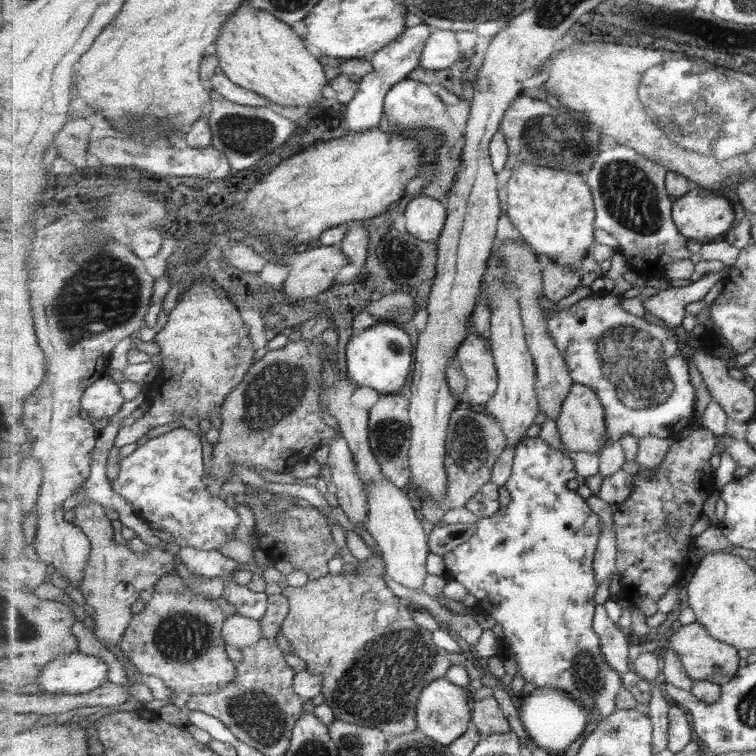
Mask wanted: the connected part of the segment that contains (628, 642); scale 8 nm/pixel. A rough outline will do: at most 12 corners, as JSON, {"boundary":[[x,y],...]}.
{"boundary":[[599,604],[594,629],[607,662],[629,672],[629,650],[635,641]]}

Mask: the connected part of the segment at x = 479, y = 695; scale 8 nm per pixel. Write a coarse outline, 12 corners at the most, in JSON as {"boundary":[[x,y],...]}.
{"boundary":[[483,685],[473,697],[472,724],[484,738],[513,731],[495,698]]}

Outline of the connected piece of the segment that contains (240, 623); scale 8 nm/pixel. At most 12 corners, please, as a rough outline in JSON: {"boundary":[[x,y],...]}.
{"boundary":[[235,613],[225,621],[225,642],[241,650],[263,638],[258,620]]}

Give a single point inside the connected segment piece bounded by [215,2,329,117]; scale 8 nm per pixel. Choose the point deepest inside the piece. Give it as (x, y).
(258, 51)

